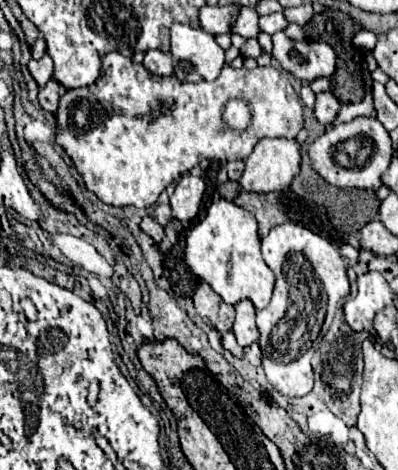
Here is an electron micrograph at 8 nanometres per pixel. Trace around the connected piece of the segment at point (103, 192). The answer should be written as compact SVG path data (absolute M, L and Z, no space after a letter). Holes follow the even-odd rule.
M118 51L108 53L104 57L102 73L92 87L68 89L62 95L56 121L58 121L56 141L74 161L78 173L84 177L86 187L94 191L98 199L102 199L108 205L114 207L134 205L140 209L152 207L164 189L172 185L176 179L180 179L180 175L196 167L200 159L220 159L220 161L234 161L238 157L246 159L260 139L266 137L294 139L298 131L304 127L302 103L294 93L290 81L274 67L232 69L230 65L224 65L216 81L182 83L174 74L154 77L144 69L144 65L134 63L130 57L124 57ZM230 99L242 99L250 103L254 119L248 125L248 131L242 133L232 131L224 123L222 111Z

